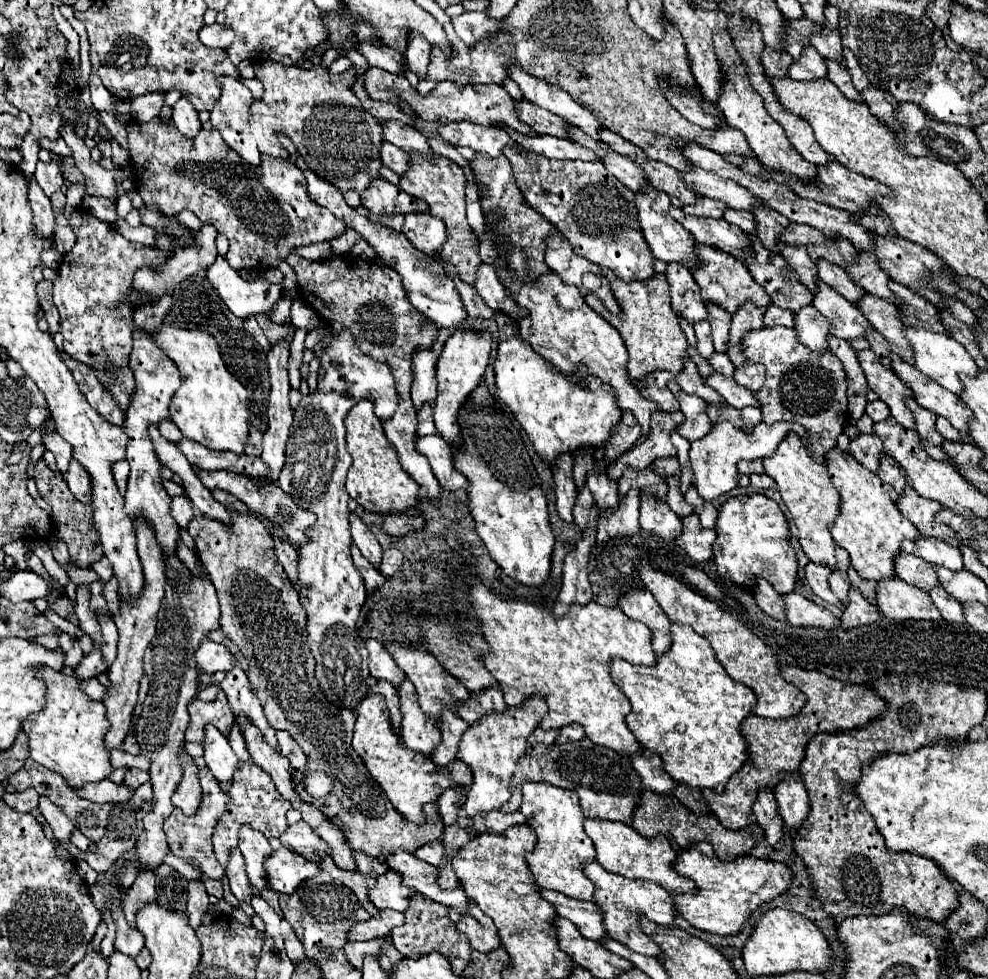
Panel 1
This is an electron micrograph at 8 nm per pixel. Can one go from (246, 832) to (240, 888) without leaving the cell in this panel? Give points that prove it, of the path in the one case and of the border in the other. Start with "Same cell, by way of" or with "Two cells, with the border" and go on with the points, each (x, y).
Two cells, with the border (238, 850), (241, 850), (241, 853), (243, 854), (247, 875), (251, 886)

